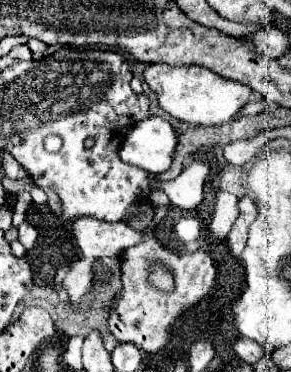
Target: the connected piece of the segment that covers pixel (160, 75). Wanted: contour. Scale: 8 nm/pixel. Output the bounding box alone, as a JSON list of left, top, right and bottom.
[144,64,252,126]

